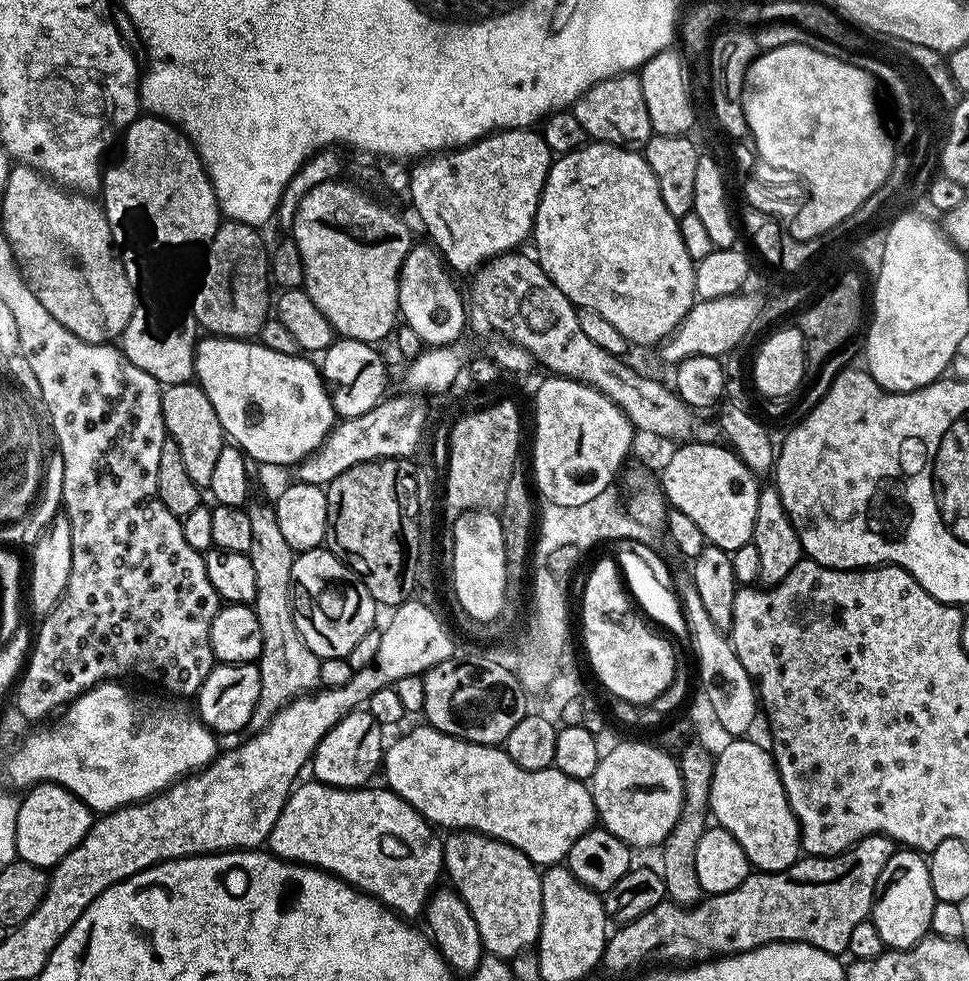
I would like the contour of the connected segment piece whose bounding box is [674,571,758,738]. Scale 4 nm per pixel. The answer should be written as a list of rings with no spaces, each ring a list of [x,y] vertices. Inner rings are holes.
[[[687,571],[677,574],[674,591],[682,605],[687,635],[689,637],[692,635],[692,648],[696,651],[696,664],[700,667],[699,687],[705,690],[707,697],[710,698],[711,705],[715,709],[715,716],[718,717],[719,723],[723,725],[724,729],[728,730],[733,738],[747,737],[751,733],[748,731],[756,724],[756,708],[758,712],[756,686],[753,684],[750,674],[746,674],[746,666],[742,666],[742,662],[738,662],[738,654],[734,654],[731,639],[725,633],[720,632],[711,621],[710,614],[706,614],[705,608],[702,607],[702,598],[698,598],[698,590],[694,590],[694,584]]]

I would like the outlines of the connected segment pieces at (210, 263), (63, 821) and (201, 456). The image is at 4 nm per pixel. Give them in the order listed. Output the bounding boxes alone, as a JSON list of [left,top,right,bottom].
[[192,219,270,340],[17,784,94,870],[160,382,226,490]]

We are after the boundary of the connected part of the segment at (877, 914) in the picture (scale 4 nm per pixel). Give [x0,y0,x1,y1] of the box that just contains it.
[870,850,937,949]

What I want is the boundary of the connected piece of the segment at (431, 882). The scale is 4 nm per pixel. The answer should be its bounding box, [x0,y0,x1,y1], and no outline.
[267,783,442,918]

